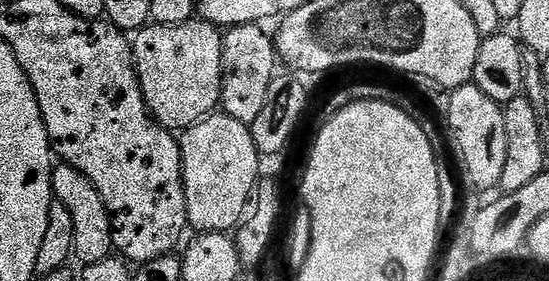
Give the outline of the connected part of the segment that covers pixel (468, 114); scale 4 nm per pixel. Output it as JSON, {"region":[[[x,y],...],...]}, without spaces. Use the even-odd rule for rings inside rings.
{"region":[[[473,82],[453,89],[449,96],[445,127],[448,129],[448,144],[461,175],[466,175],[478,188],[497,189],[502,183],[504,162],[508,162],[508,126],[504,126],[506,113],[503,105],[488,98],[488,94]]]}

